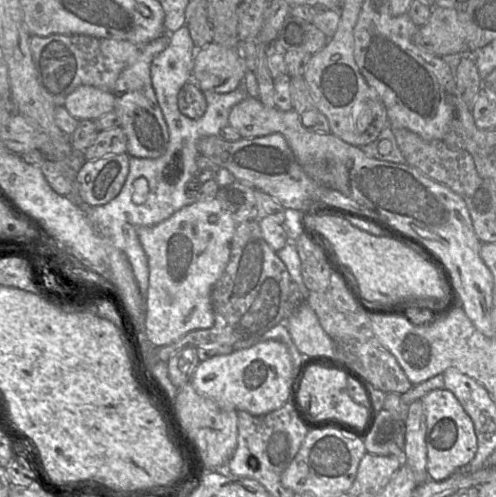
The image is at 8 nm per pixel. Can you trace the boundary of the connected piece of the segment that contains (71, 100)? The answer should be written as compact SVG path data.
M81 85L66 97L63 107L78 120L94 121L114 110L114 96L109 90Z

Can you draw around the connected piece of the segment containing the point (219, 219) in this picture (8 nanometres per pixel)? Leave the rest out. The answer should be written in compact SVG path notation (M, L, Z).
M215 197L187 205L155 226L137 229L149 266L145 334L154 346L170 345L191 331L213 326L211 293L229 262L237 225Z

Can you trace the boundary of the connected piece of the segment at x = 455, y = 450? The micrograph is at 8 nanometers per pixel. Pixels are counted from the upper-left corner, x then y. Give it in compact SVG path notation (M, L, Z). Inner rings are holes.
M445 388L431 390L420 402L426 424L428 477L434 481L444 480L474 458L478 447L474 424L456 396Z

